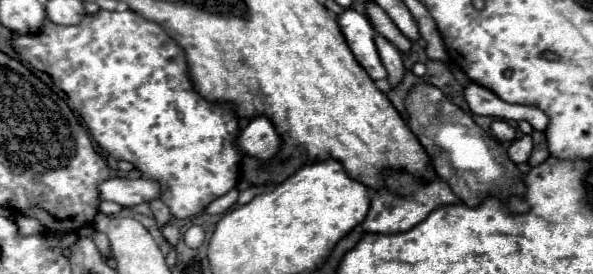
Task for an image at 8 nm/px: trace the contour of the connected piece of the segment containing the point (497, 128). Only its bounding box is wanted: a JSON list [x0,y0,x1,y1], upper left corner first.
[492,120,516,142]

